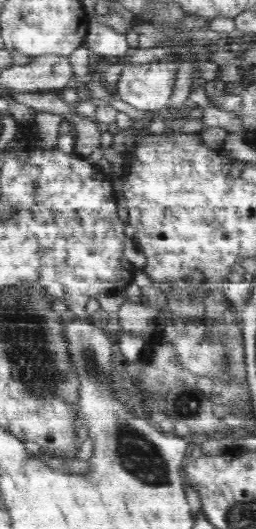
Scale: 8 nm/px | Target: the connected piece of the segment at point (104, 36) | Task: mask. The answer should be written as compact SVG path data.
M95 19L89 23L84 42L93 60L122 61L129 52L126 35L117 33L110 25L99 24Z

